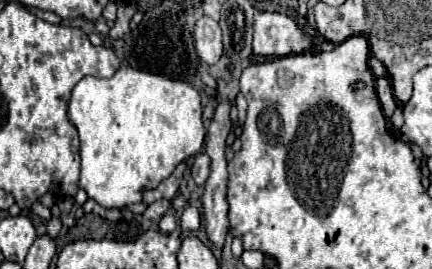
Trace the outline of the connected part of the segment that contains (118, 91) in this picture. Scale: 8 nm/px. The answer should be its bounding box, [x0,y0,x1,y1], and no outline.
[68,65,204,207]

